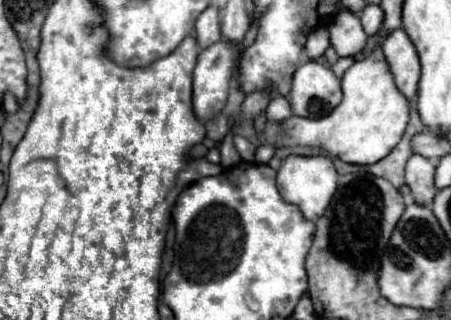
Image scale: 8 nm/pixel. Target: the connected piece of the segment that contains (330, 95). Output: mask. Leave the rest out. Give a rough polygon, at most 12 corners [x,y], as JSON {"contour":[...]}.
{"contour":[[306,61],[288,101],[298,117],[326,117],[342,101],[328,65]]}

